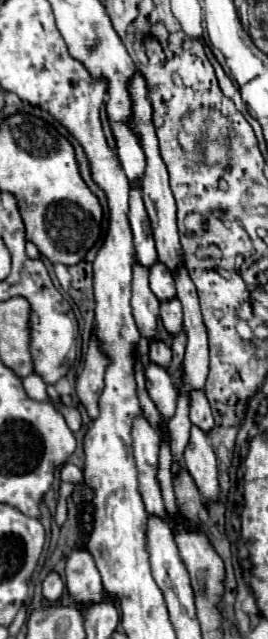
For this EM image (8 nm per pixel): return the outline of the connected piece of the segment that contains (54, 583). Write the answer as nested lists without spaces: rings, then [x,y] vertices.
[[[51,573],[45,581],[43,581],[43,595],[49,603],[55,603],[63,593],[63,581],[59,579],[57,573]]]

